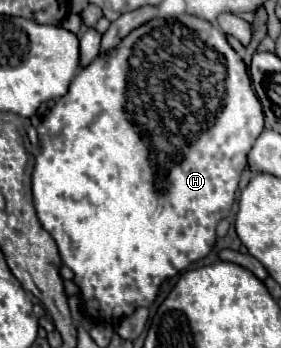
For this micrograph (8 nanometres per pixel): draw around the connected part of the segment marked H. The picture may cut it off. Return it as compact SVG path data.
M158 16L132 30L126 38L122 38L122 42L116 48L96 56L88 66L80 68L68 92L60 100L56 100L46 120L38 126L40 152L36 156L36 166L32 174L32 194L40 224L56 240L62 262L74 270L74 282L80 286L80 296L84 304L82 308L86 318L90 318L92 322L108 322L110 318L128 316L140 306L150 306L164 280L180 274L214 248L216 224L230 214L240 174L244 172L246 166L246 154L256 142L256 138L262 134L262 130L264 130L262 106L252 90L252 82L244 60L228 44L226 36L206 20L202 20L200 34L200 30L196 32L186 24L180 26L178 18Z

